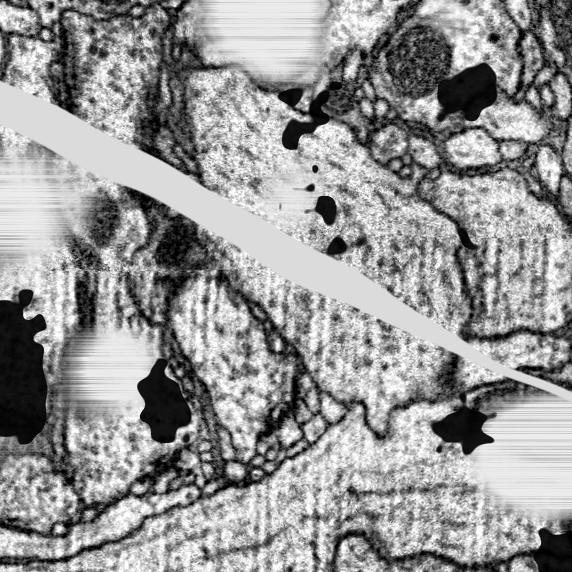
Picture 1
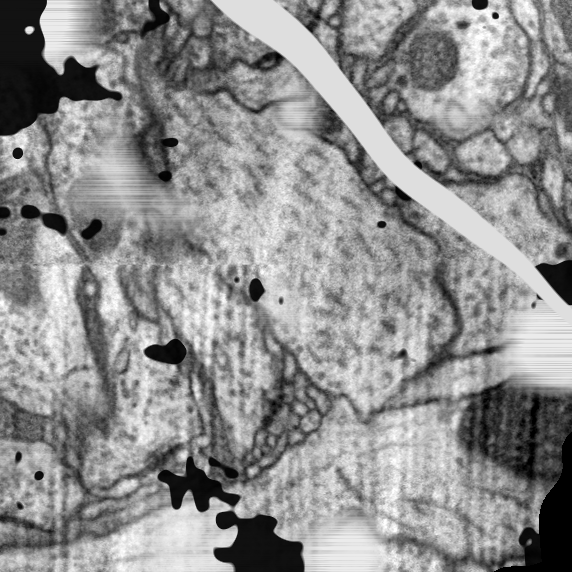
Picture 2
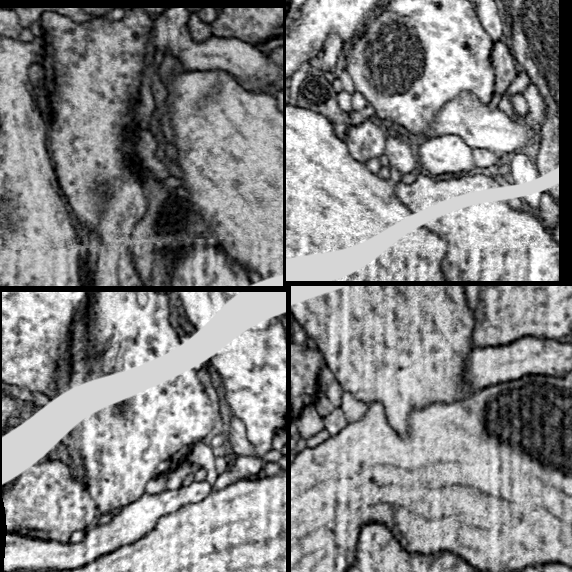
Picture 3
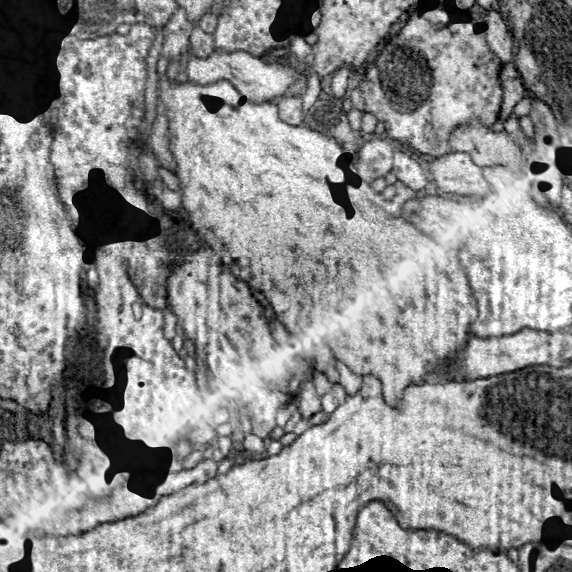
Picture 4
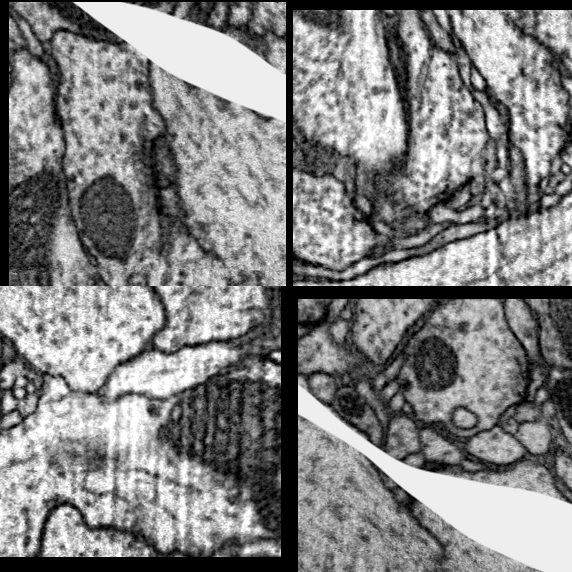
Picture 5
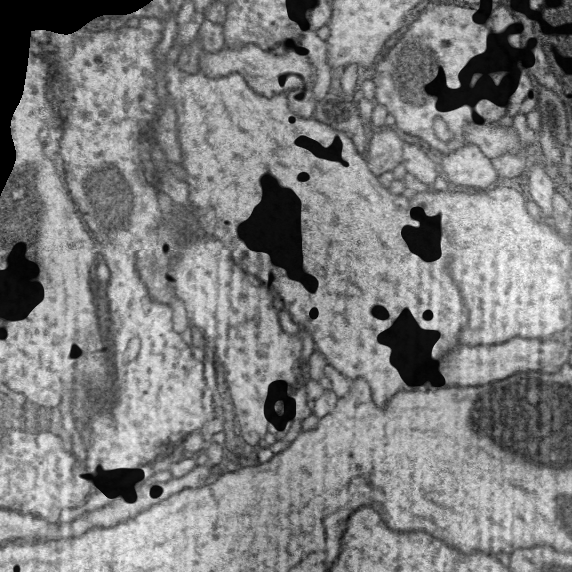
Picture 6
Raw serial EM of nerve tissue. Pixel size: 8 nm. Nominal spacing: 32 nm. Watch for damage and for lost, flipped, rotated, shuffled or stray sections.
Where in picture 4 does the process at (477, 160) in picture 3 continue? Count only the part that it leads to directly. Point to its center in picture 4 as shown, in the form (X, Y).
(499, 178)

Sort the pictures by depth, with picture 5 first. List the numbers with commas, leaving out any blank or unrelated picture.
5, 2, 6, 4, 1, 3

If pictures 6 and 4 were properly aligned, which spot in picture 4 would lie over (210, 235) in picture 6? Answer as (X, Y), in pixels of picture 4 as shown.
(201, 242)

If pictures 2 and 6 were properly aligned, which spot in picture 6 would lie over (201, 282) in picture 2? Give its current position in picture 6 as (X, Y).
(214, 267)

